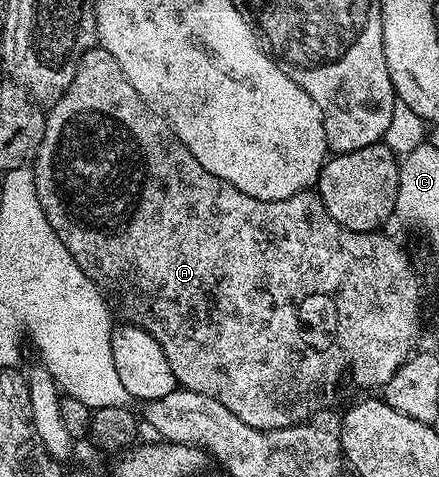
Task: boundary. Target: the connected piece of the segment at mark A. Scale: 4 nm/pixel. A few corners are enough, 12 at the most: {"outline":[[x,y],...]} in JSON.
{"outline":[[82,54],[32,169],[179,387],[309,423],[419,349],[414,266],[212,176]]}

